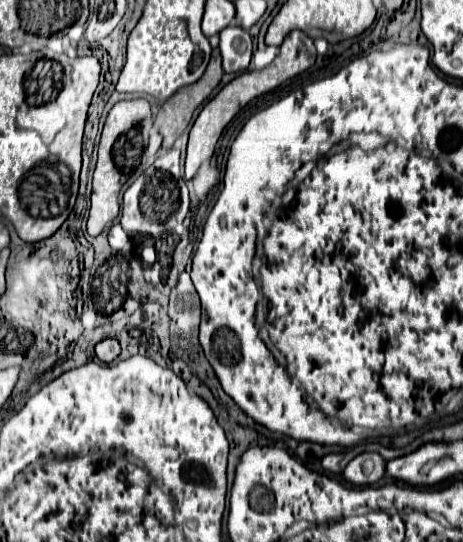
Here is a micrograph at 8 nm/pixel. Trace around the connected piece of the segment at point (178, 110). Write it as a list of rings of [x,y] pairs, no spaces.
[[[214,49],[212,59],[210,59],[208,69],[202,75],[202,79],[198,79],[198,83],[192,83],[190,87],[178,89],[160,107],[160,111],[156,115],[154,127],[164,137],[166,149],[170,149],[172,143],[182,135],[182,131],[192,121],[194,111],[204,103],[204,99],[208,99],[208,95],[214,91],[214,87],[218,87],[220,79],[222,79],[222,59],[220,59],[220,51]]]

